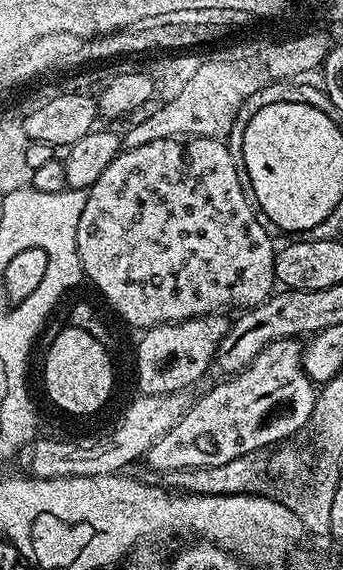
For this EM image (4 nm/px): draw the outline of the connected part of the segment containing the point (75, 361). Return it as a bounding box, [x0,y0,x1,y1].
[42,327,114,413]

